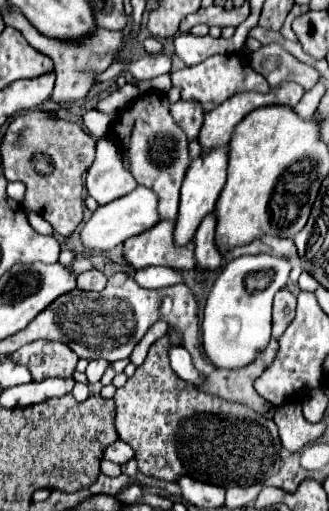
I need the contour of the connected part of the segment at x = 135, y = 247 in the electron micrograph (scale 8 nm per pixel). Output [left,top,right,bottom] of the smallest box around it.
[124,220,196,272]

